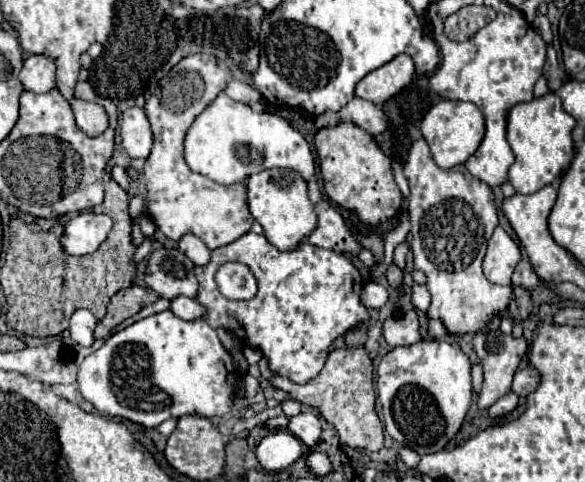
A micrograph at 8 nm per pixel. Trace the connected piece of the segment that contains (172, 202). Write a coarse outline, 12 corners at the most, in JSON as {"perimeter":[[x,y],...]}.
{"perimeter":[[189,55],[149,97],[149,215],[217,249],[251,231],[245,183],[183,159],[191,123],[231,73]]}

